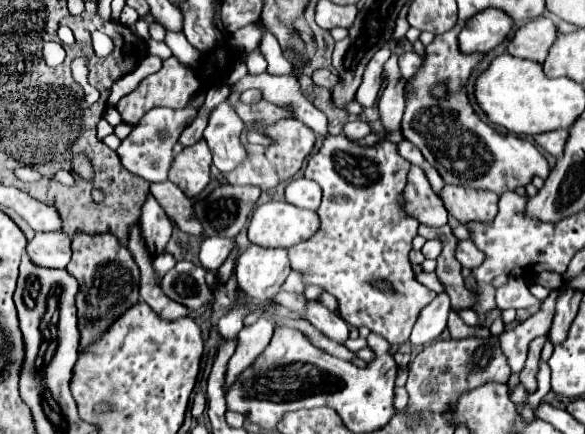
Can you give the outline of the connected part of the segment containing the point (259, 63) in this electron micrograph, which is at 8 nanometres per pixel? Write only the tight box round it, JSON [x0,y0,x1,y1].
[245,50,267,74]

